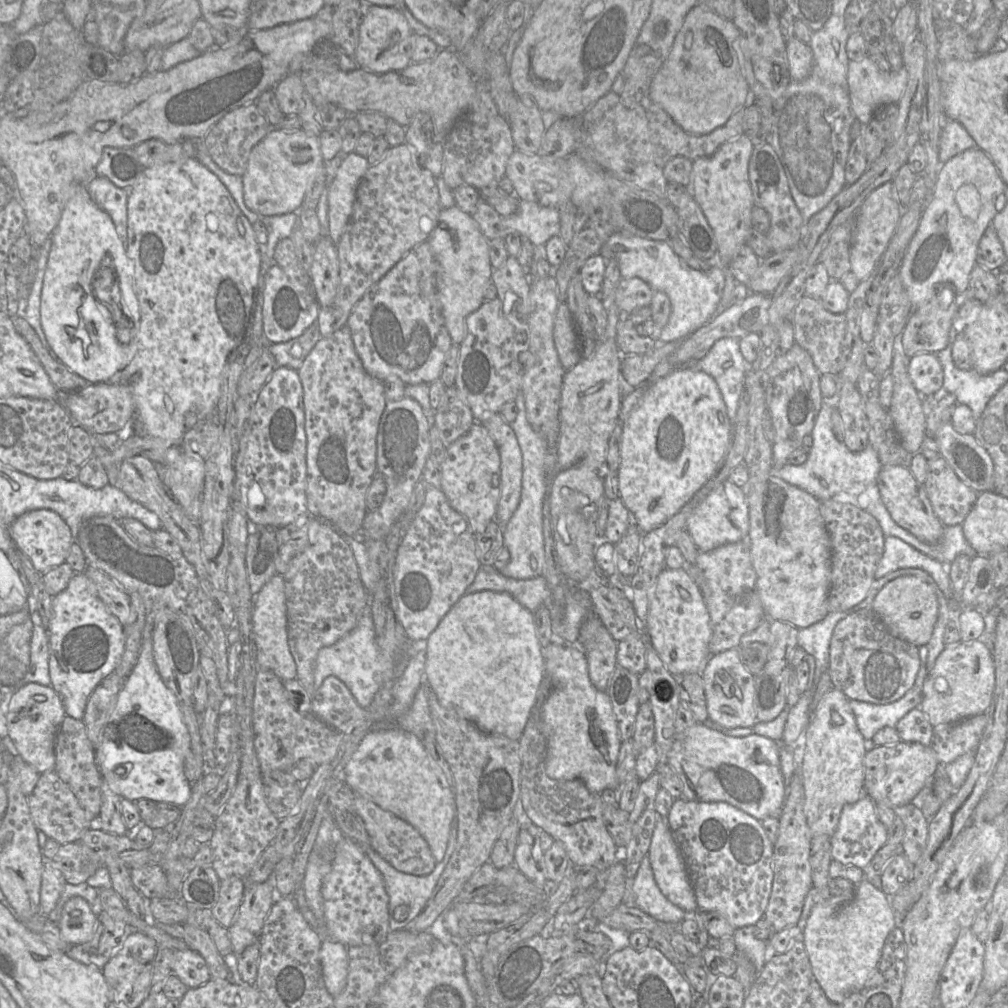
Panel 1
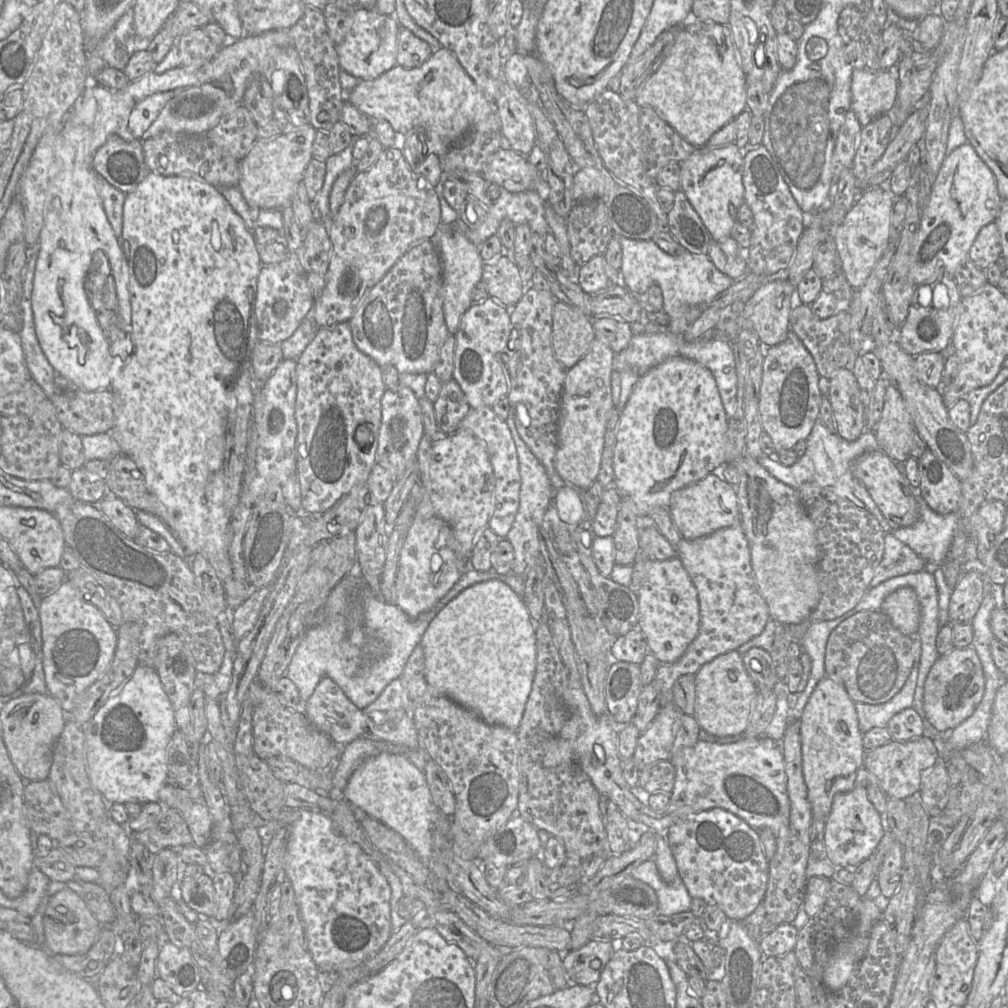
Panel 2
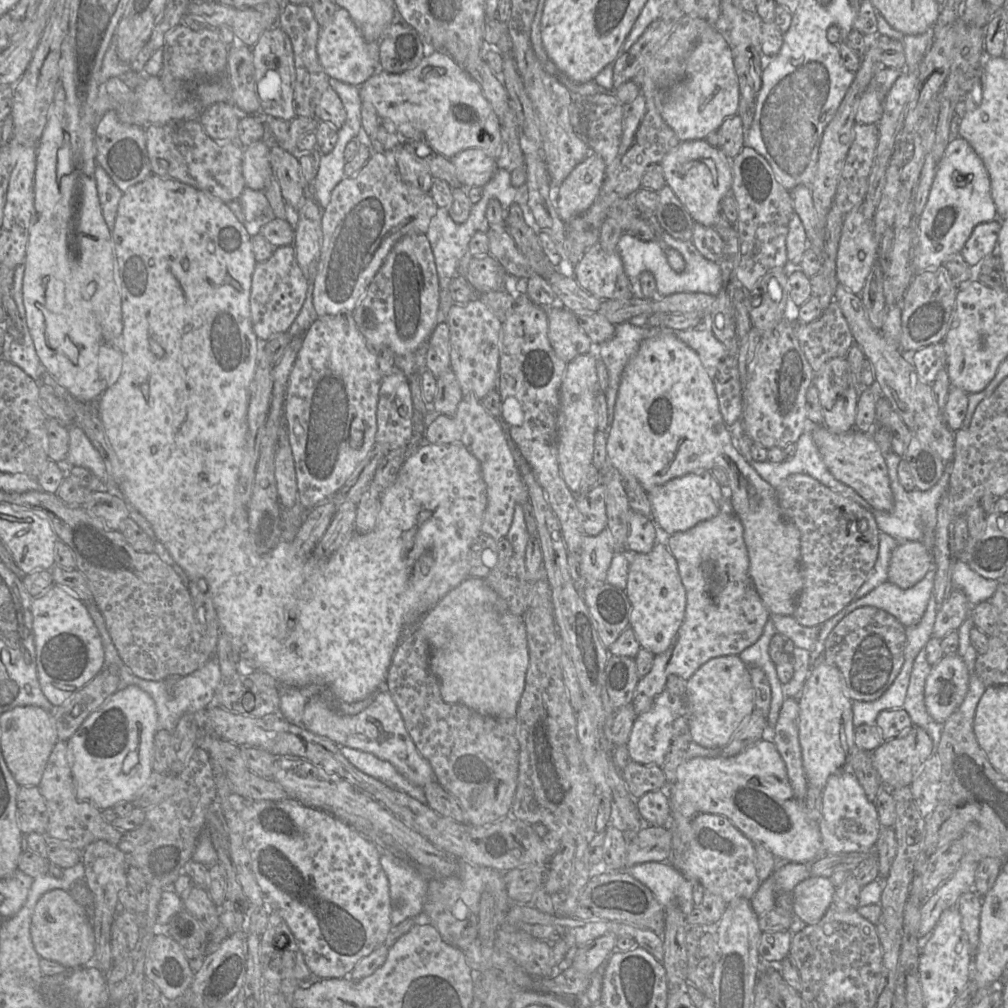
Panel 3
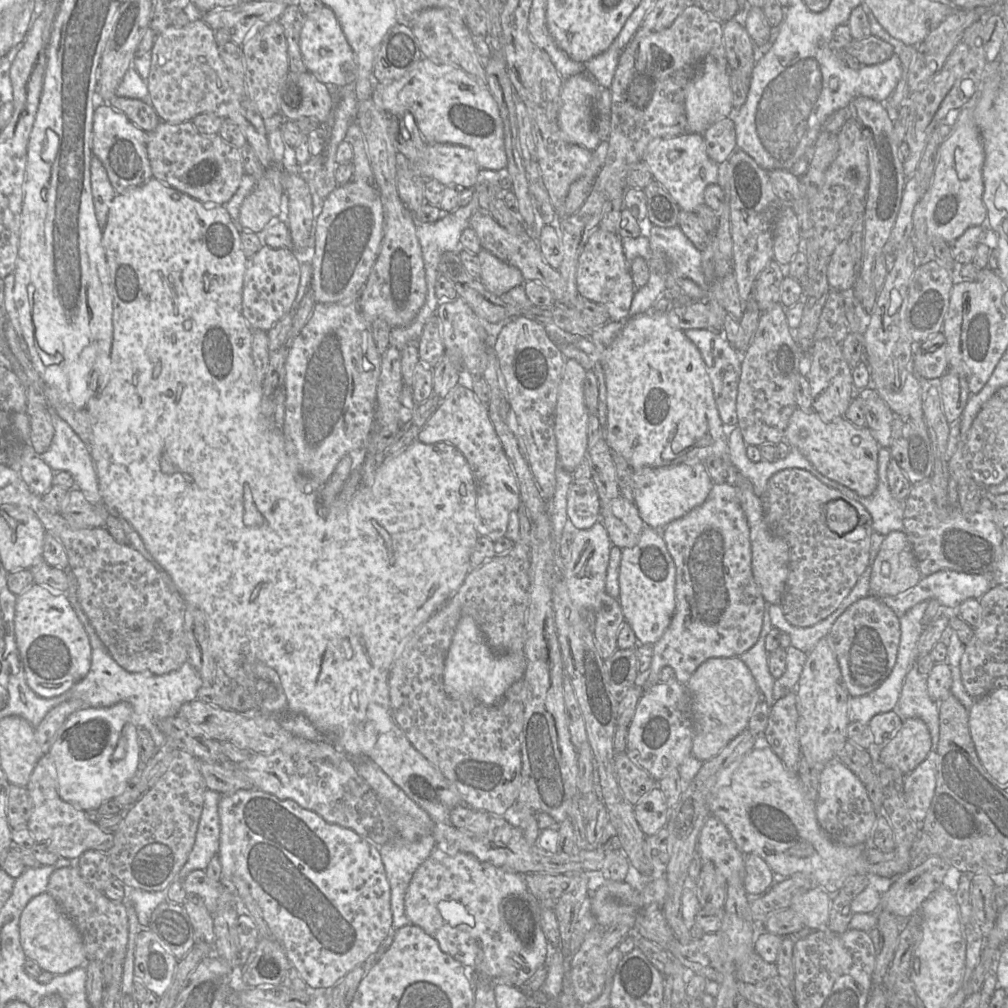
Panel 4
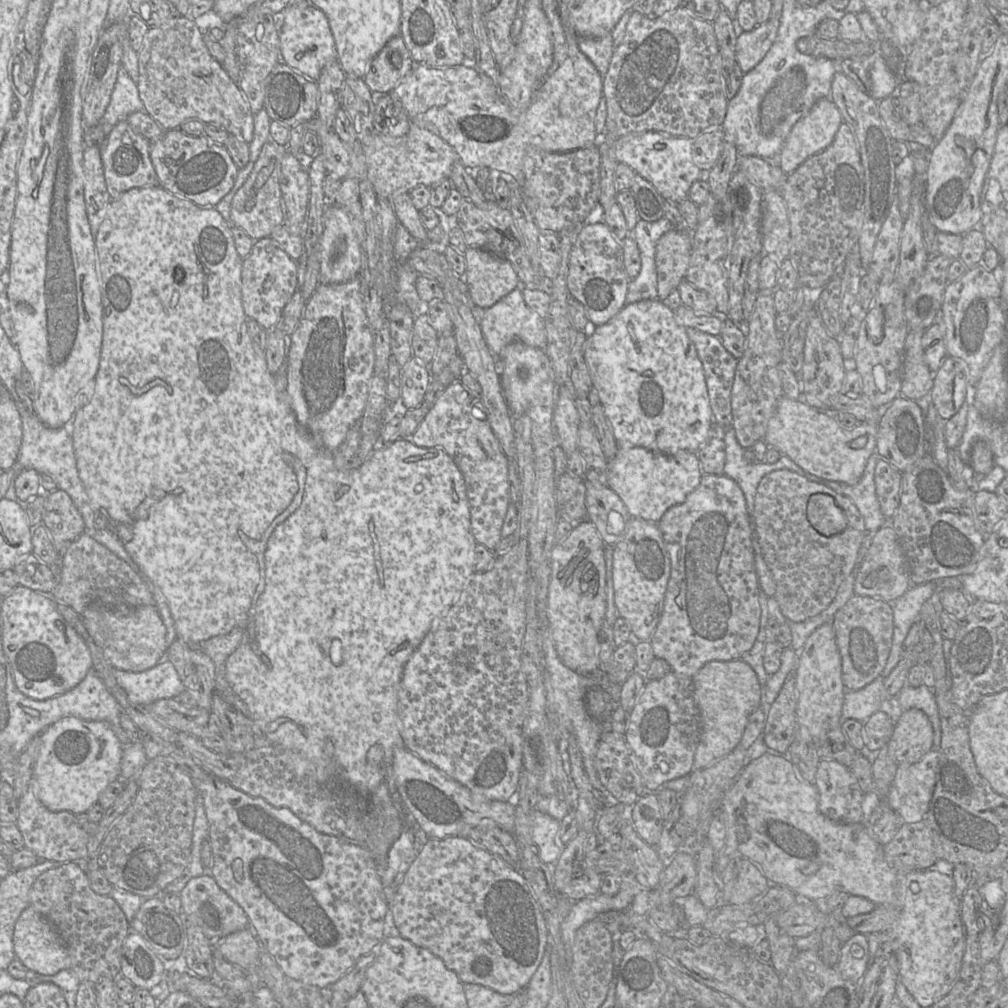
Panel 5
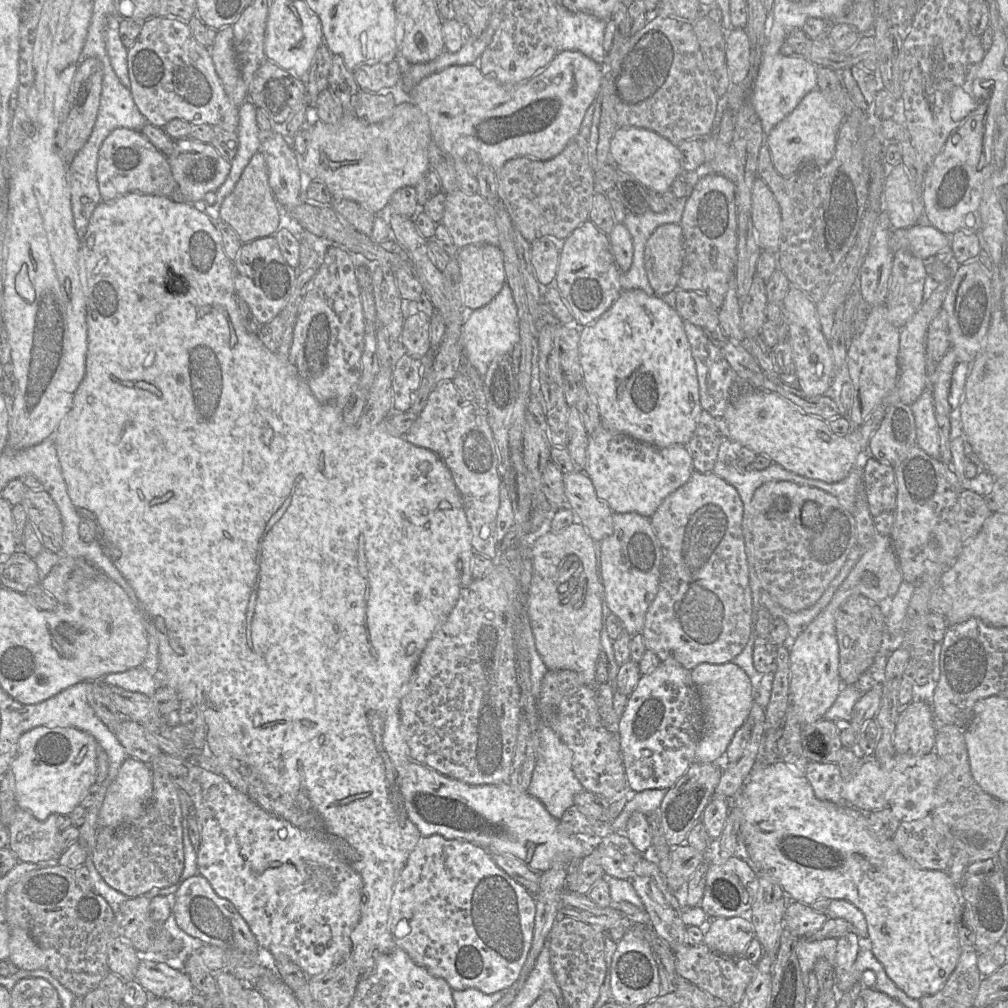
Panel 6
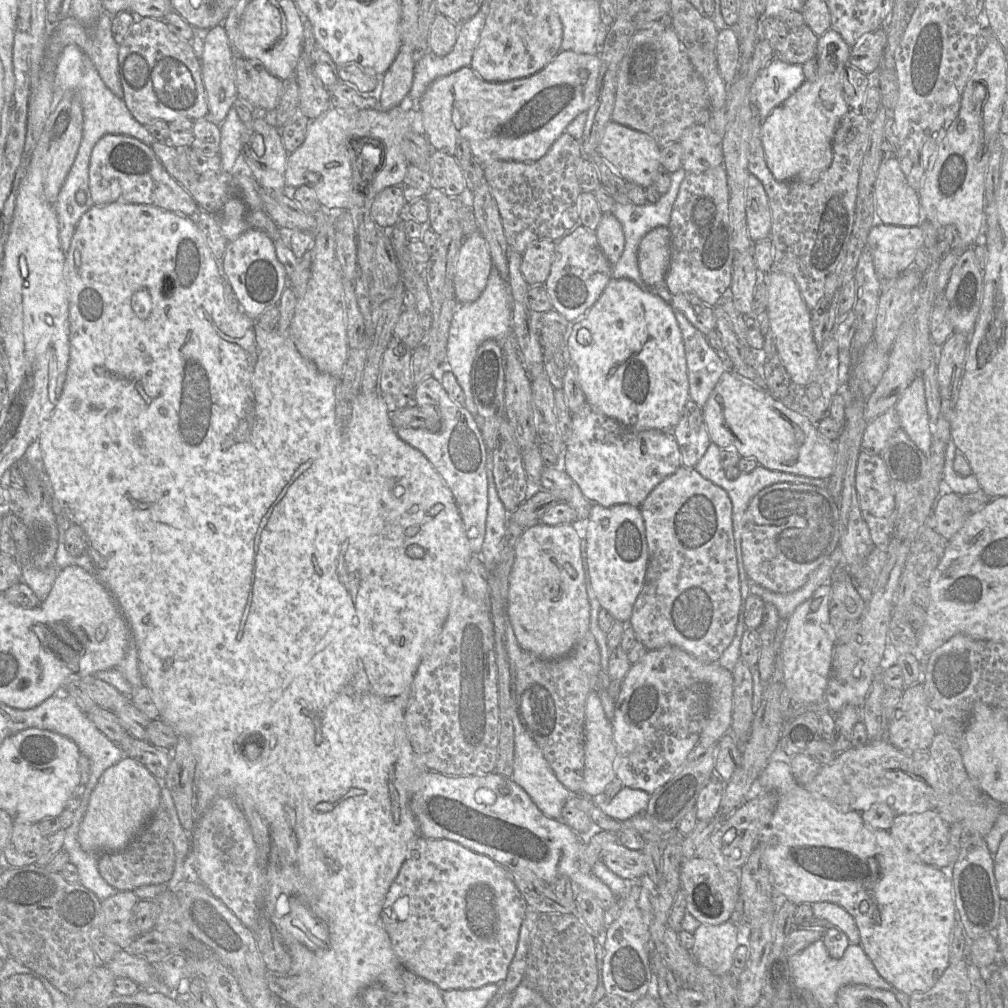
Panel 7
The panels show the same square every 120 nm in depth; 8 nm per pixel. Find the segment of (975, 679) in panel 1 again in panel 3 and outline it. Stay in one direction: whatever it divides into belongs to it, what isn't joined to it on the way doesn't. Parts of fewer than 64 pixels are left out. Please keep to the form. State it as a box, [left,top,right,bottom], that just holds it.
[925,654,969,723]

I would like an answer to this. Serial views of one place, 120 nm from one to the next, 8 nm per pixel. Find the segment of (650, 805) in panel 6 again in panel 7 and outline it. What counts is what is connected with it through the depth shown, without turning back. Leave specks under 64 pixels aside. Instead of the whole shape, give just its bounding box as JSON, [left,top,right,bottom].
[598,786,650,821]

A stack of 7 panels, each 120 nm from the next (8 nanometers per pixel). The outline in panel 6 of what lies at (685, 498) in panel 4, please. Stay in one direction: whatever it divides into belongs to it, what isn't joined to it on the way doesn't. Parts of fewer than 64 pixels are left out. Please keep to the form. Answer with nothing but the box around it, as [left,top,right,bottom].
[584,427,694,518]

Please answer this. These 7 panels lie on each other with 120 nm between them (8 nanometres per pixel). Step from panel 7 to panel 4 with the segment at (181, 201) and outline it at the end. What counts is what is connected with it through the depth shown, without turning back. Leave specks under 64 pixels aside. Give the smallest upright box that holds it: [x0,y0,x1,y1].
[92,104,153,194]

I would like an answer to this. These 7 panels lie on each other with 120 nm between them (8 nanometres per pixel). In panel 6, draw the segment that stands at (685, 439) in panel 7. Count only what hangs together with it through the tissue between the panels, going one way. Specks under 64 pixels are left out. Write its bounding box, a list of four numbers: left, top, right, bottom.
[685,410,723,472]

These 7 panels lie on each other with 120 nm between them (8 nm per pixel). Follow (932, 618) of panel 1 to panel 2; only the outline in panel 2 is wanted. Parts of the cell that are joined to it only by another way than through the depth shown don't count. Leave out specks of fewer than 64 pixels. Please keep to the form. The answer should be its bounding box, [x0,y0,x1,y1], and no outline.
[881,587,920,636]

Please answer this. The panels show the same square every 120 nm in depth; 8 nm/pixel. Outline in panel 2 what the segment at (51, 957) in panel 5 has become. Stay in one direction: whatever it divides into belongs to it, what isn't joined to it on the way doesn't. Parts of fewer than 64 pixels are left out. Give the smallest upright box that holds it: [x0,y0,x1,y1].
[43,889,100,955]

